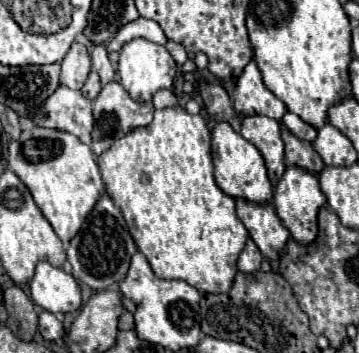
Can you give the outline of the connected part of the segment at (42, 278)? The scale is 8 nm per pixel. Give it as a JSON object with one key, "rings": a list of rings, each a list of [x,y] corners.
{"rings":[[[48,262],[36,266],[36,274],[30,280],[30,294],[34,304],[52,314],[76,312],[82,304],[80,286],[74,276],[62,268],[50,266]]]}

